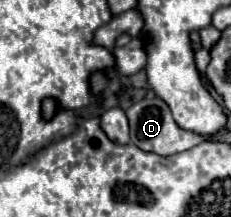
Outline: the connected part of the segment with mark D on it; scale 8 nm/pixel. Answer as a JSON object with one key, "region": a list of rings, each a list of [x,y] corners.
{"region":[[[147,95],[143,101],[131,105],[127,109],[127,119],[129,119],[129,127],[131,127],[131,143],[143,151],[153,151],[159,155],[175,155],[175,153],[187,151],[187,149],[199,145],[201,141],[205,141],[203,137],[181,129],[173,121],[169,105],[165,105],[165,101],[161,101],[157,95]]]}

